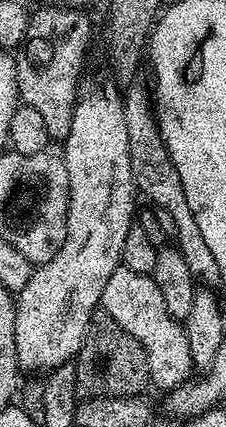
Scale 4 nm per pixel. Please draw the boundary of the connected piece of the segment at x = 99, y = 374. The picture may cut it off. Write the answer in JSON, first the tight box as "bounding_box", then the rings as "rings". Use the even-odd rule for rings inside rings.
{"bounding_box":[75,314,151,398],"rings":[[[106,314],[92,316],[79,355],[75,357],[76,390],[83,398],[93,396],[138,396],[146,393],[151,375],[145,366],[145,350],[133,334],[125,334]]]}

